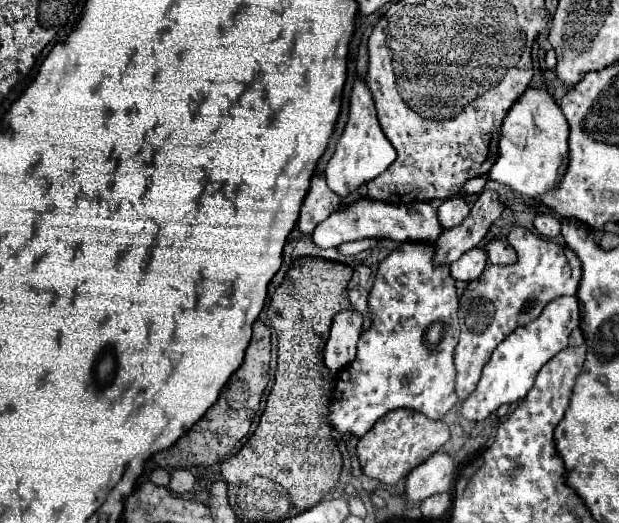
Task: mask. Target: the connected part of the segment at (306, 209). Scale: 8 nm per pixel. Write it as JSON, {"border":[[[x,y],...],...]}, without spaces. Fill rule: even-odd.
{"border":[[[315,174],[311,178],[311,186],[309,186],[309,192],[305,196],[305,202],[301,206],[301,216],[299,216],[299,230],[305,232],[305,234],[311,234],[315,230],[315,226],[319,222],[323,222],[331,210],[335,210],[339,206],[339,196],[329,190],[327,182],[325,182],[325,176],[323,174]]]}

